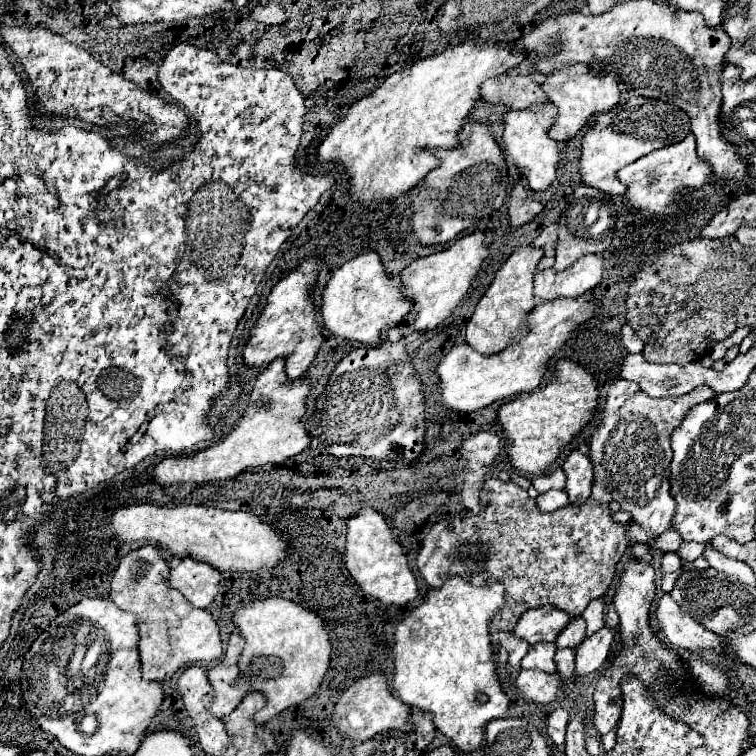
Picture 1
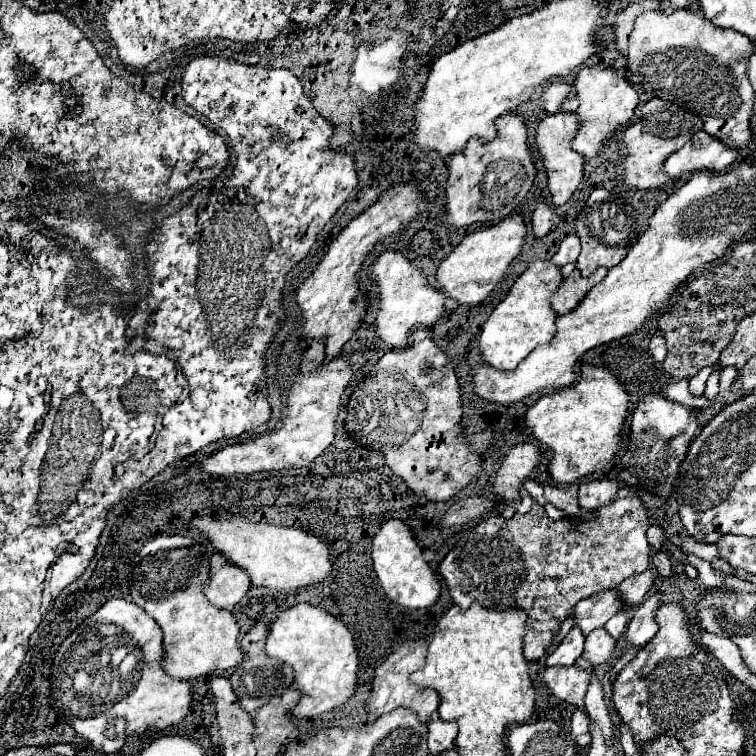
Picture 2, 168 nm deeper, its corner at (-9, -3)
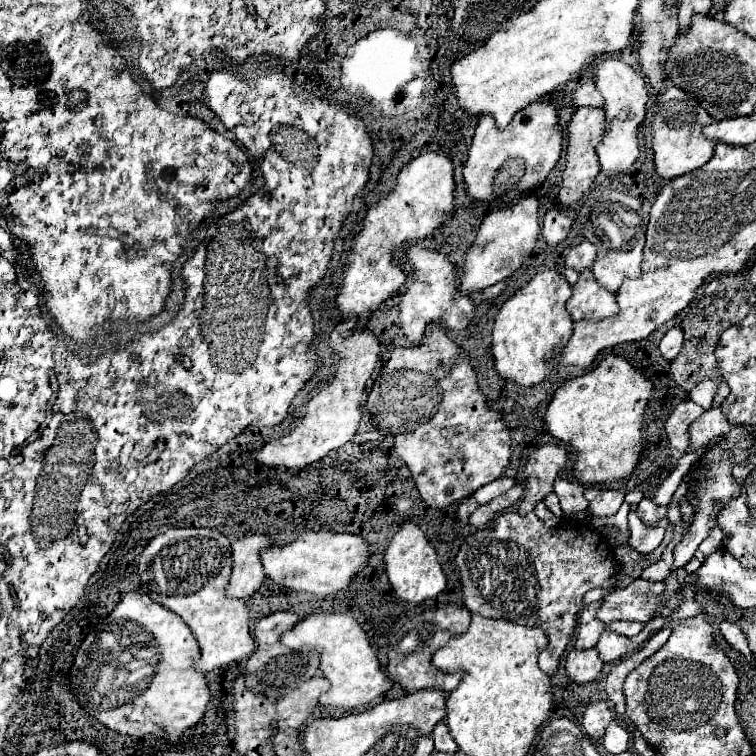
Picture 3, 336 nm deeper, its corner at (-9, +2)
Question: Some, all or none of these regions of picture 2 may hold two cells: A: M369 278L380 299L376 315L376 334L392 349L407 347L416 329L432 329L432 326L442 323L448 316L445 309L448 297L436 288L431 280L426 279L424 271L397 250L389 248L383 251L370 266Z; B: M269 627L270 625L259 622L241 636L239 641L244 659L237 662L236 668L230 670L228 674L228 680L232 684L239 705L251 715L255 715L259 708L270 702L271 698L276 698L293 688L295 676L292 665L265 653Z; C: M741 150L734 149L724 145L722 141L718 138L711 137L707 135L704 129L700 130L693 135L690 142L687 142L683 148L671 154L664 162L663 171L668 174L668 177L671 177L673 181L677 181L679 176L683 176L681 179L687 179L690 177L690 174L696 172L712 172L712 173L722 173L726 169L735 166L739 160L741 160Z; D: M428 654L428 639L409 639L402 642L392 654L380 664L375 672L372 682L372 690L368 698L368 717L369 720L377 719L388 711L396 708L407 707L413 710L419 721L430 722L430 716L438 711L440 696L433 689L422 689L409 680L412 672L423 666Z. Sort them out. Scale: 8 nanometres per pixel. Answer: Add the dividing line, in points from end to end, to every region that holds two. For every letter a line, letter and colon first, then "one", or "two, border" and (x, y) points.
A: one
B: one
C: one
D: one

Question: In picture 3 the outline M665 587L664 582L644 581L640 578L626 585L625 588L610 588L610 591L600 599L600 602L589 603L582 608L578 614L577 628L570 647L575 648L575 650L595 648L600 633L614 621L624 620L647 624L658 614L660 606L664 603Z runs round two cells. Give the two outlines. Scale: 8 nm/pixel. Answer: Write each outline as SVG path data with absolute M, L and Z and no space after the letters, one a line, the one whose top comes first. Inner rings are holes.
M635 579L625 588L610 588L600 599L595 618L608 626L614 621L635 621L647 624L664 603L664 582Z
M594 602L582 608L578 614L577 628L570 645L571 648L575 650L595 648L600 633L606 629L606 625L595 618L599 606L600 602Z

